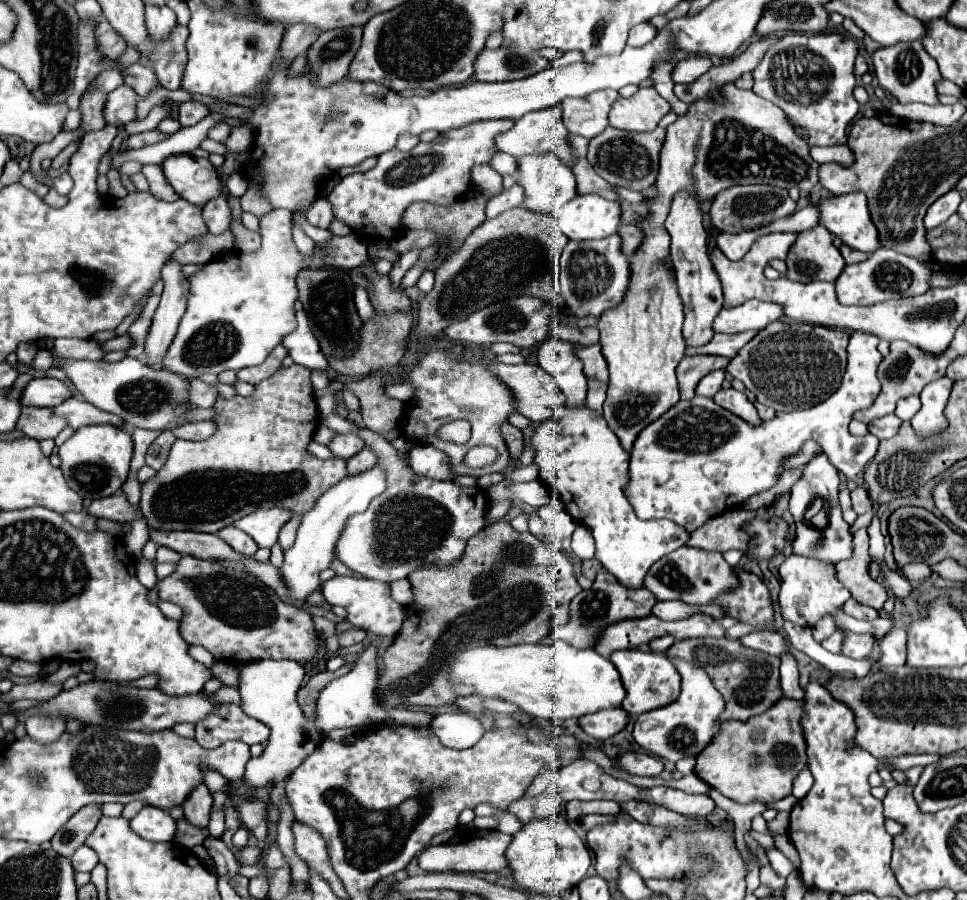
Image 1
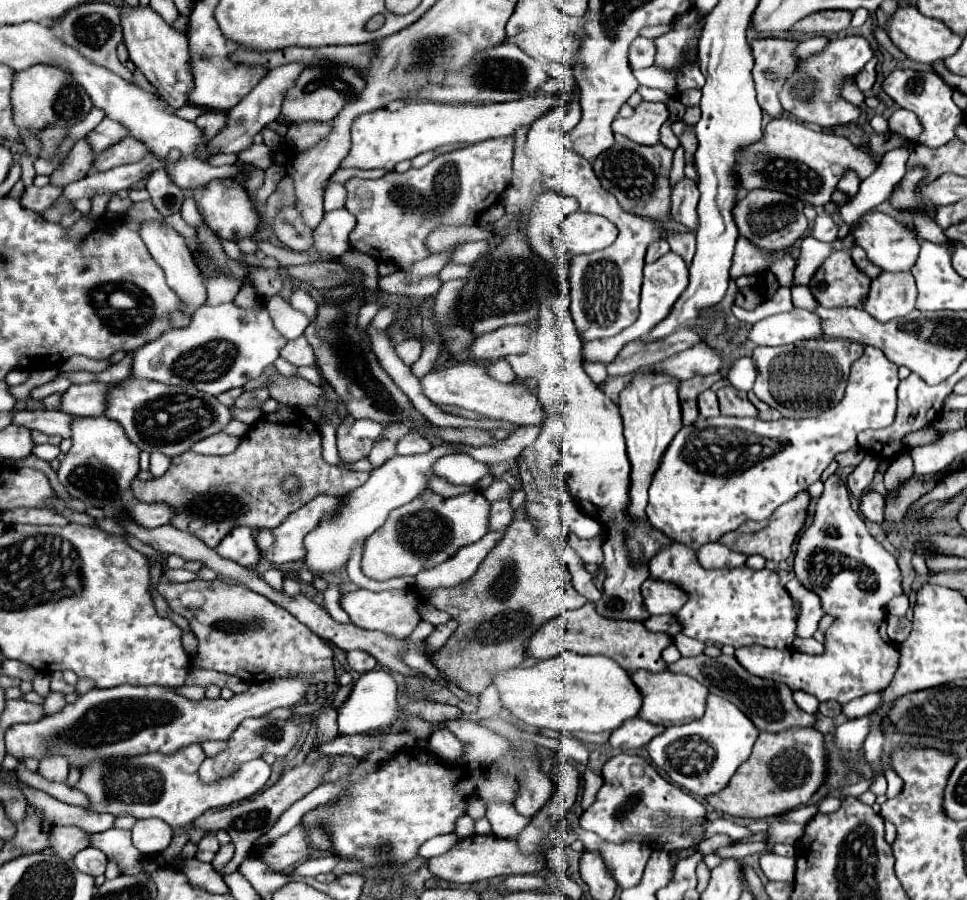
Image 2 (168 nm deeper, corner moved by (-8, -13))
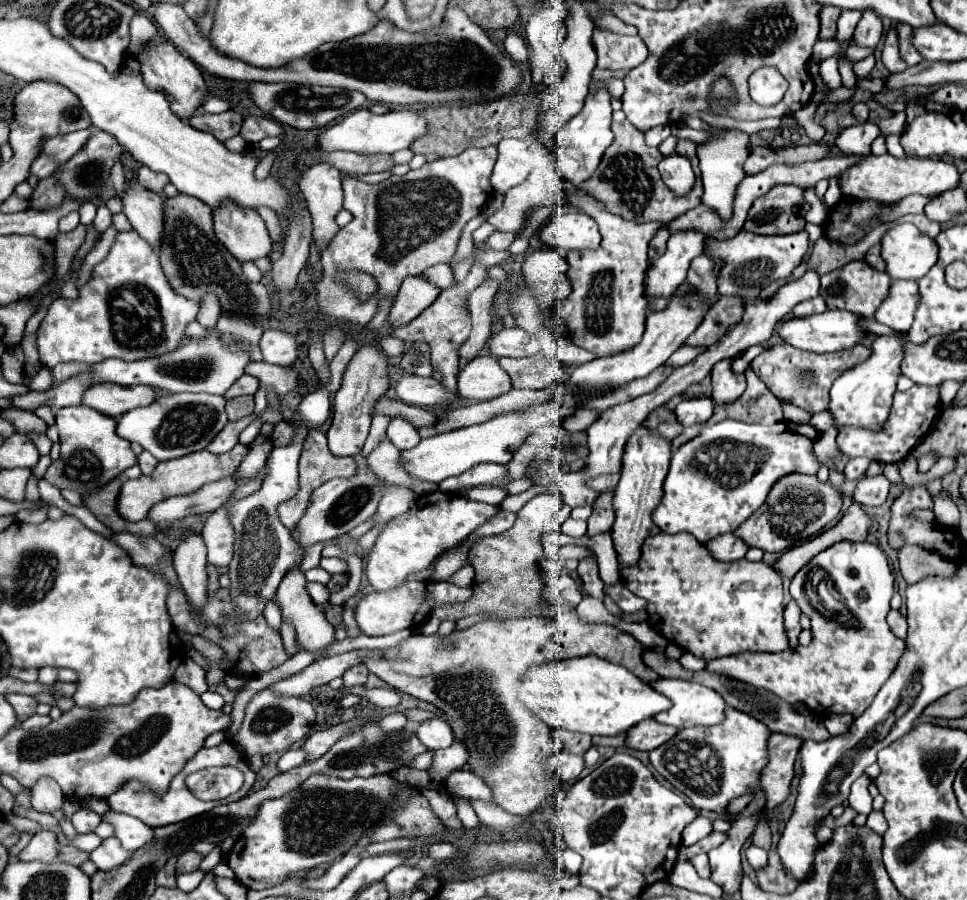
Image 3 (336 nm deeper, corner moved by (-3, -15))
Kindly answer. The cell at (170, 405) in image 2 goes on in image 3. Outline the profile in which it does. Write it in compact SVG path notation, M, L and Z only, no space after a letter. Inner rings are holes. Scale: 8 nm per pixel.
M176 393L160 395L152 405L132 409L118 417L118 435L128 441L138 441L158 461L184 457L206 449L206 445L224 429L228 423L224 411L226 399L208 393Z

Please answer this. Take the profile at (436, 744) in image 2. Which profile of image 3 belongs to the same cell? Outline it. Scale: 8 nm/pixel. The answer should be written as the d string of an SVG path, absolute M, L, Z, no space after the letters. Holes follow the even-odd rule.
M432 717L432 719L426 719L418 725L416 729L416 735L418 739L432 751L436 749L446 749L452 745L454 737L452 737L452 729L450 725L440 719L440 717Z

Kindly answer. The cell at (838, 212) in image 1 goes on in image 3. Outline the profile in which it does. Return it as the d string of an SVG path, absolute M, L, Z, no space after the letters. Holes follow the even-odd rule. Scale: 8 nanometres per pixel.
M912 223L890 229L882 239L882 257L892 279L922 279L938 259L936 241L922 235Z

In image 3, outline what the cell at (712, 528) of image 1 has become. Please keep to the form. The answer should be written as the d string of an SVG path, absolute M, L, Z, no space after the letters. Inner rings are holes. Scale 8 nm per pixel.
M784 475L780 483L774 483L764 507L760 507L756 515L750 515L734 533L750 547L758 547L768 553L782 553L788 547L832 527L838 519L840 507L842 491L834 489L828 481L820 481L816 475Z

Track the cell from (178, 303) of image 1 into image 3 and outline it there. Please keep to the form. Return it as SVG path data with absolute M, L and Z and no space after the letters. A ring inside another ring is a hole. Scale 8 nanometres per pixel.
M128 185L126 191L122 193L122 203L128 221L140 235L154 247L158 249L160 237L162 237L162 217L164 217L164 207L160 195L154 191L148 191L138 185Z

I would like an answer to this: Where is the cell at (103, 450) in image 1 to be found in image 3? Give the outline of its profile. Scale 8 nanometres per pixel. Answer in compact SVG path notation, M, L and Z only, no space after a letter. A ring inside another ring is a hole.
M64 407L56 411L56 427L60 433L62 453L44 473L44 481L52 483L58 489L76 489L80 495L86 495L90 489L102 487L124 469L136 463L136 455L130 449L130 443L116 435L116 419L106 417L90 407Z

